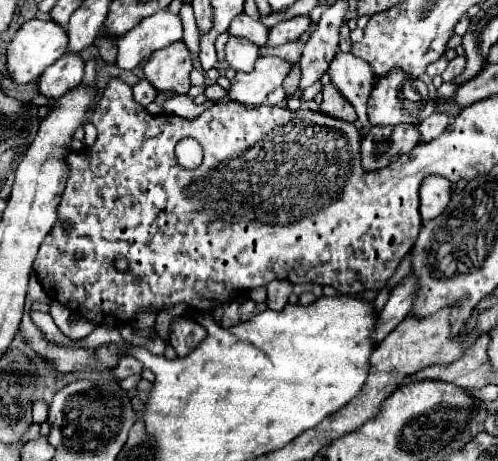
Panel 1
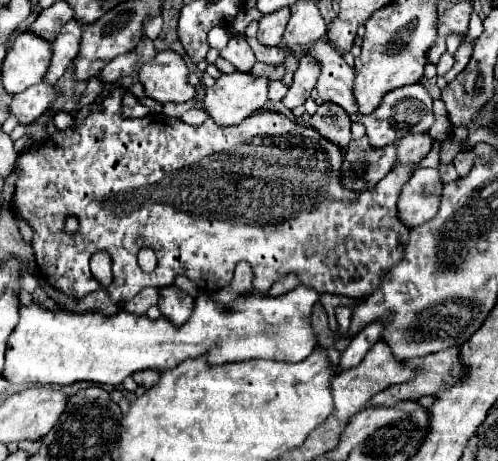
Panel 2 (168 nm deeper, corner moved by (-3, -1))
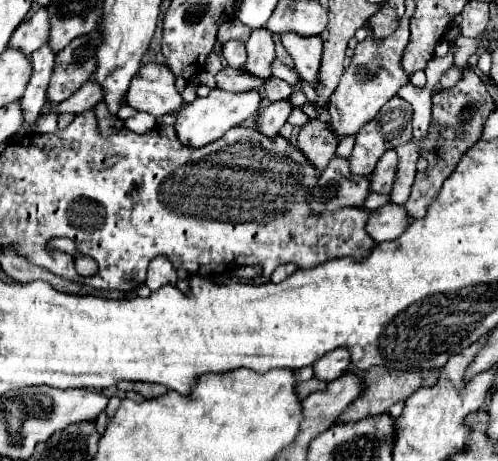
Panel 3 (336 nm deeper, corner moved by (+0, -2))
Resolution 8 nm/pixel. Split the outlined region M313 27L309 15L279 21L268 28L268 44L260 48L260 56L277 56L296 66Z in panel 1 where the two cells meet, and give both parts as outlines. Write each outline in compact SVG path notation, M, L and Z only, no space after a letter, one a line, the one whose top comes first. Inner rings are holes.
M296 15L291 19L279 21L275 26L268 28L268 46L278 47L300 39L309 28L309 15Z
M310 21L309 28L305 30L305 33L301 35L300 39L290 41L290 43L278 47L266 45L263 48L260 48L260 56L277 56L296 66L304 51L305 44L307 44L307 40L309 40L313 27L315 27L315 23Z

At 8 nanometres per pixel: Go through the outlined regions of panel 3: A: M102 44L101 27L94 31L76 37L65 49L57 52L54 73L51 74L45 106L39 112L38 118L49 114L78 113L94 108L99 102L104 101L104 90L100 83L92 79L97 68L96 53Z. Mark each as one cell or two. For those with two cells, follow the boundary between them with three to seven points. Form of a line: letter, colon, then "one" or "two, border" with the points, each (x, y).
A: two, border (91, 79), (87, 80), (60, 102), (51, 103), (47, 100)

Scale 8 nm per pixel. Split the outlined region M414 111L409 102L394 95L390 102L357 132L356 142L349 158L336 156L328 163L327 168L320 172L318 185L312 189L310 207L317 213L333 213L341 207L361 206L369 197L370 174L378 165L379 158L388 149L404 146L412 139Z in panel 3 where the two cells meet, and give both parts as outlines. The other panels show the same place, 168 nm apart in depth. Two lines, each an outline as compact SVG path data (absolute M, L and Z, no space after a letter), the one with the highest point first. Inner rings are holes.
M394 95L390 102L383 105L382 109L375 116L375 119L369 121L357 132L356 142L349 157L350 172L356 176L370 176L378 165L379 158L382 157L388 149L395 149L398 146L404 146L412 139L414 111L409 102L404 101L402 97Z
M336 156L320 172L310 207L317 213L333 213L341 207L361 206L372 193L370 186L370 176L356 176L350 172L349 158Z

